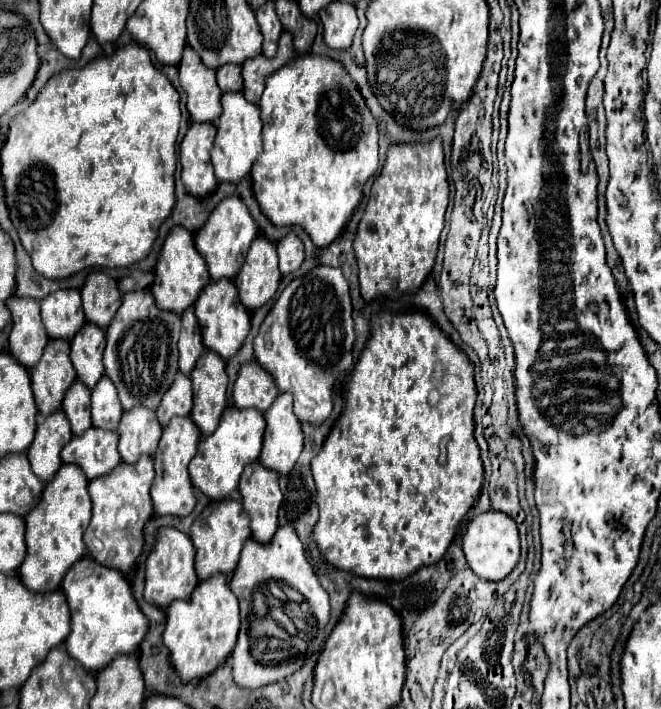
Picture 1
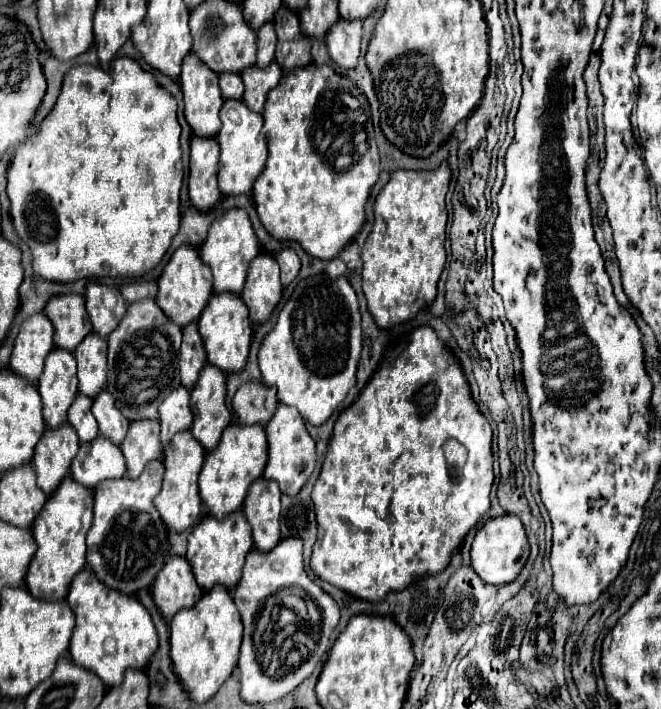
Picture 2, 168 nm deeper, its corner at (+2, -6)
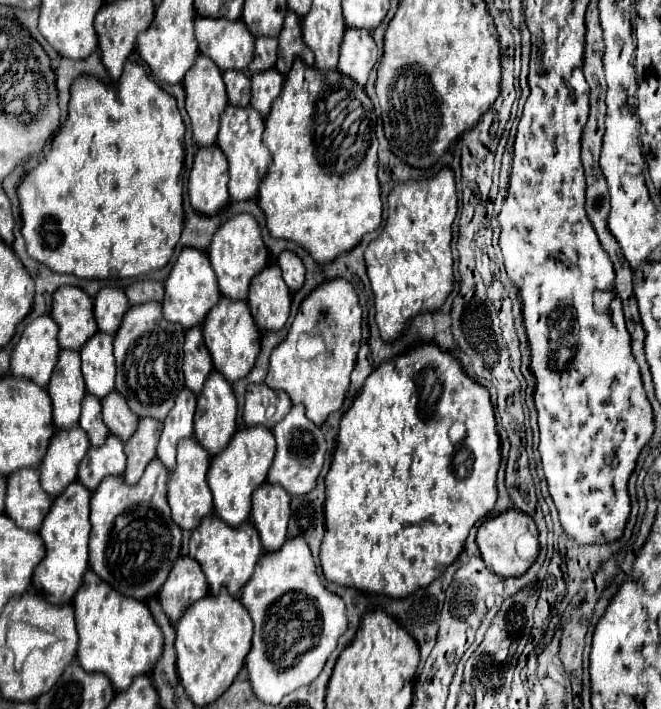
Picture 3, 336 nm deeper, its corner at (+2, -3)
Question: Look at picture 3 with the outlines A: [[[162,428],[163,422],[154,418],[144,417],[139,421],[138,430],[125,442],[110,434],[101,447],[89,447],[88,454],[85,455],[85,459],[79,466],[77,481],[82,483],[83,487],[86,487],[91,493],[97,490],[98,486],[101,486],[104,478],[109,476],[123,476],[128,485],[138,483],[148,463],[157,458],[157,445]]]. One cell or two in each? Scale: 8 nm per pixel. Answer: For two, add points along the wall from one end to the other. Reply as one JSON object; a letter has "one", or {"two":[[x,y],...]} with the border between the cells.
{"A":{"two":[[124,442],[123,452],[126,462],[123,475]]}}

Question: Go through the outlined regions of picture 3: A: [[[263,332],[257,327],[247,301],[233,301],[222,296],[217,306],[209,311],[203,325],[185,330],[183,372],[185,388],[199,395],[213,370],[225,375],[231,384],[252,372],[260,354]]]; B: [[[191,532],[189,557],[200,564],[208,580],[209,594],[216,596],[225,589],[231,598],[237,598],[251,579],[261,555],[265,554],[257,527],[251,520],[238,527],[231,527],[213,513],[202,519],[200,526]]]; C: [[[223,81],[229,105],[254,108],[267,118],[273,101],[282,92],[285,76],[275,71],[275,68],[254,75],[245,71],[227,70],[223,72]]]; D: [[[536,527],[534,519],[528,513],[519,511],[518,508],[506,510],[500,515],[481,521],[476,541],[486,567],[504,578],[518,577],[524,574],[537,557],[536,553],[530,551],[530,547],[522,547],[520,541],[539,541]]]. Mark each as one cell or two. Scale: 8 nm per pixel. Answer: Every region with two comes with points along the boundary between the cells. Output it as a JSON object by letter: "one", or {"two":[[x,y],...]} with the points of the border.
{"A":{"two":[[202,326],[201,331],[204,344],[212,360],[213,369]]},"B":"one","C":{"two":[[250,75],[249,105],[251,107]]},"D":"one"}

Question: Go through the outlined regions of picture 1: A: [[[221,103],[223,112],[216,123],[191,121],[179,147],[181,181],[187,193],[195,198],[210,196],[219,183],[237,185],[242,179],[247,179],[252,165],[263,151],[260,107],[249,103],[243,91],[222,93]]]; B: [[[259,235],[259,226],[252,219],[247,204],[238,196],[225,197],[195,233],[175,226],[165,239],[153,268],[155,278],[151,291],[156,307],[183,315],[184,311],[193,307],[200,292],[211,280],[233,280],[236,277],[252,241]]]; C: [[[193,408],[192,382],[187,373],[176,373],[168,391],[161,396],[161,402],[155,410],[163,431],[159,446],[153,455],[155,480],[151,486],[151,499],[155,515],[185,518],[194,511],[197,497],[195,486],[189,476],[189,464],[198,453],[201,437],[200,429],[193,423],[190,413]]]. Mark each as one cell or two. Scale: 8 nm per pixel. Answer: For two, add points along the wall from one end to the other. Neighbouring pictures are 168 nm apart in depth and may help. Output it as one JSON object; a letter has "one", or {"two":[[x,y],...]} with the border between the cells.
{"A":{"two":[[216,123],[216,133],[210,151],[210,160],[213,174],[219,182]]},"B":{"two":[[195,233],[192,237],[195,248],[206,261],[208,274],[211,279]]},"C":{"two":[[189,415],[176,415],[168,421],[165,427]]}}

